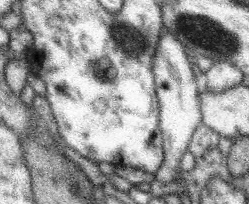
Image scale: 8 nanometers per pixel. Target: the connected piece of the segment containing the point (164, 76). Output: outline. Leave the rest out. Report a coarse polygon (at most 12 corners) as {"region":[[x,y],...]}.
{"region":[[162,34],[153,59],[166,153],[156,173],[173,182],[203,124],[185,44]]}

